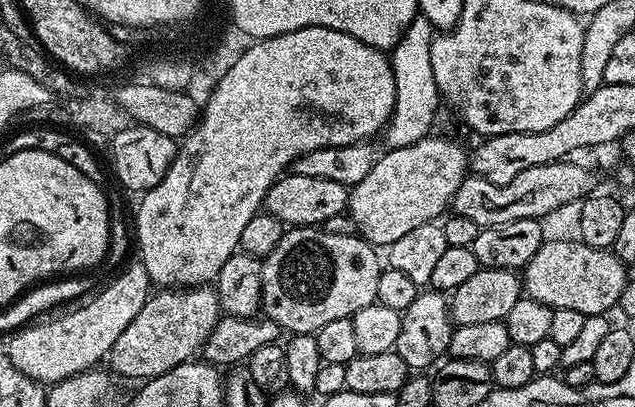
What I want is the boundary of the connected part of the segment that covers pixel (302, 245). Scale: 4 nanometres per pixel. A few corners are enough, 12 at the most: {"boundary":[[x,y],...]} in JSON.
{"boundary":[[283,230],[261,314],[314,335],[376,301],[383,260],[357,233]]}

